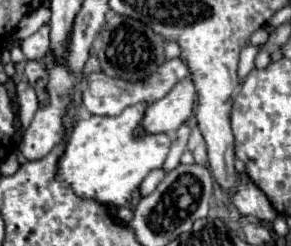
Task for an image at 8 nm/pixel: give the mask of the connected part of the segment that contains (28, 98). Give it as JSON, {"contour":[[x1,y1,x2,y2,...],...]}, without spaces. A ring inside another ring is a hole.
{"contour":[[20,80,16,84,16,102,18,102,18,118,20,118,20,124,22,124,22,132,24,132,30,126,34,112,38,110,36,90,24,80]]}

